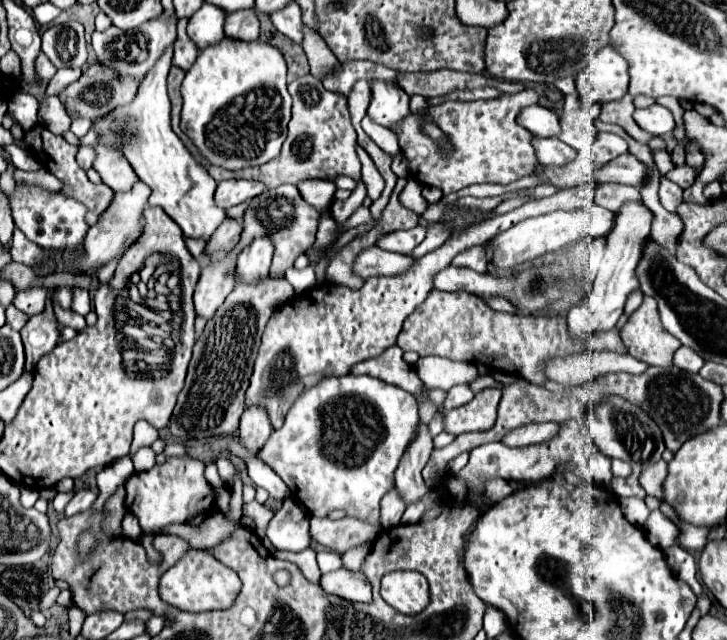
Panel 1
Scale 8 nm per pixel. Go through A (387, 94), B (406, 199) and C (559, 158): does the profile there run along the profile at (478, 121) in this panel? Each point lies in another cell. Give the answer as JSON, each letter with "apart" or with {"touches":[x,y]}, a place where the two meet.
{"A":{"touches":[400,120]},"B":{"touches":[416,180]},"C":{"touches":[535,151]}}

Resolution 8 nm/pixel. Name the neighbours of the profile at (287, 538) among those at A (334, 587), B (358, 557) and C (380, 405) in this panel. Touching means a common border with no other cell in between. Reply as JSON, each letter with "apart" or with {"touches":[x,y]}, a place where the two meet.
{"A":"apart","B":"apart","C":{"touches":[301,504]}}

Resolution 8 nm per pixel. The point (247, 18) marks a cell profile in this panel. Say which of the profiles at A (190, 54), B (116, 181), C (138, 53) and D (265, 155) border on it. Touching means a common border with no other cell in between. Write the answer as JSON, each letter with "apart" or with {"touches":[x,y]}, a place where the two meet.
{"A":"apart","B":"apart","C":"apart","D":{"touches":[242,40]}}

